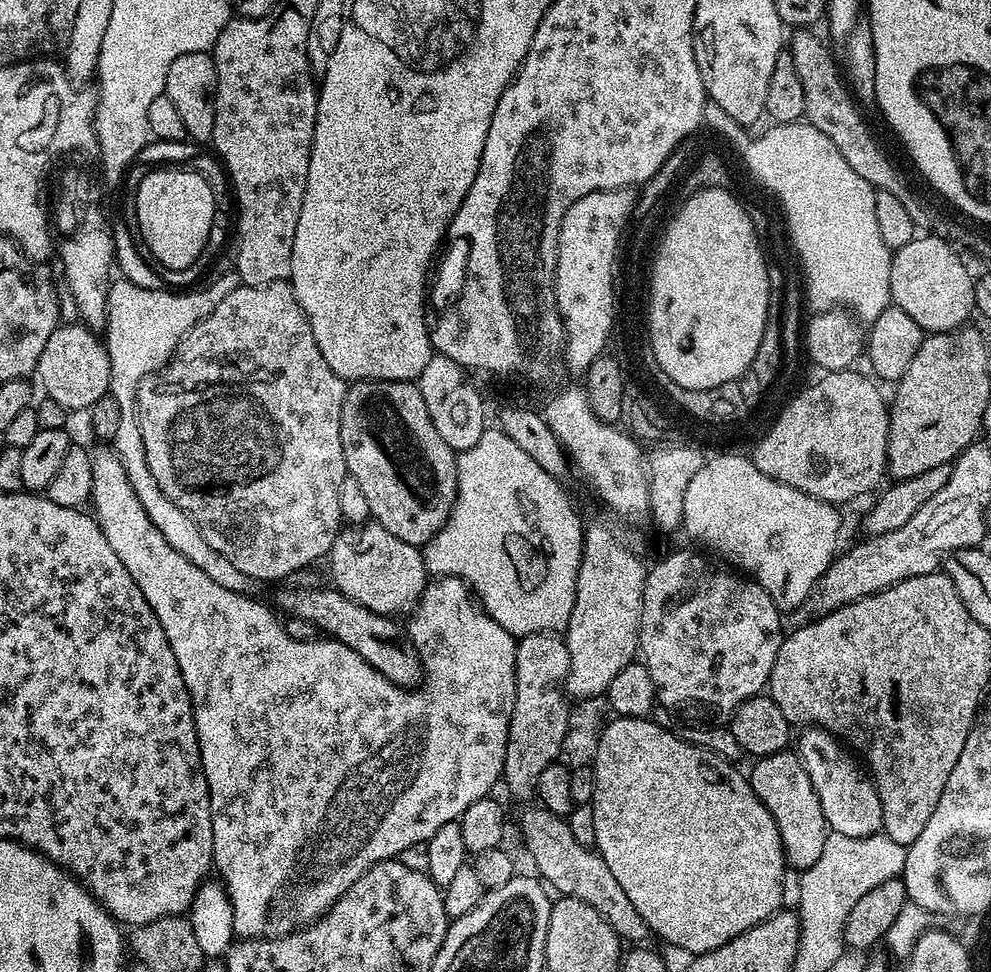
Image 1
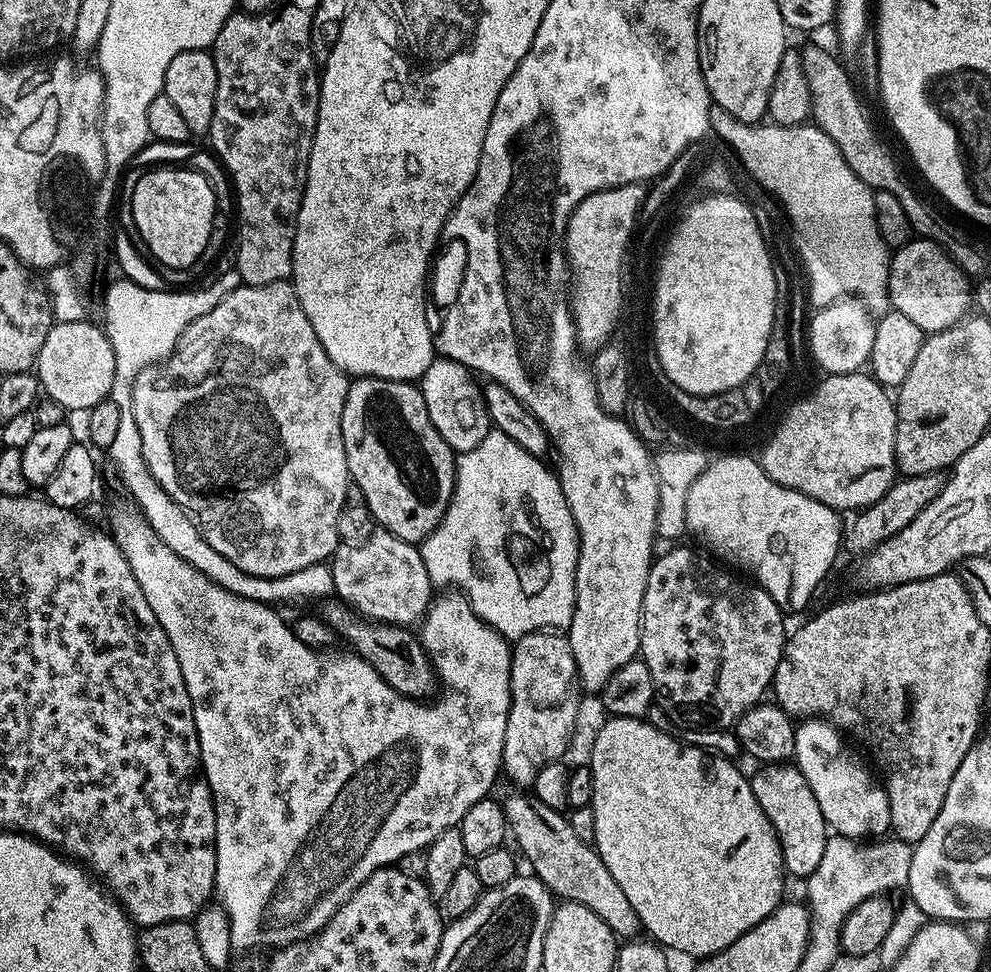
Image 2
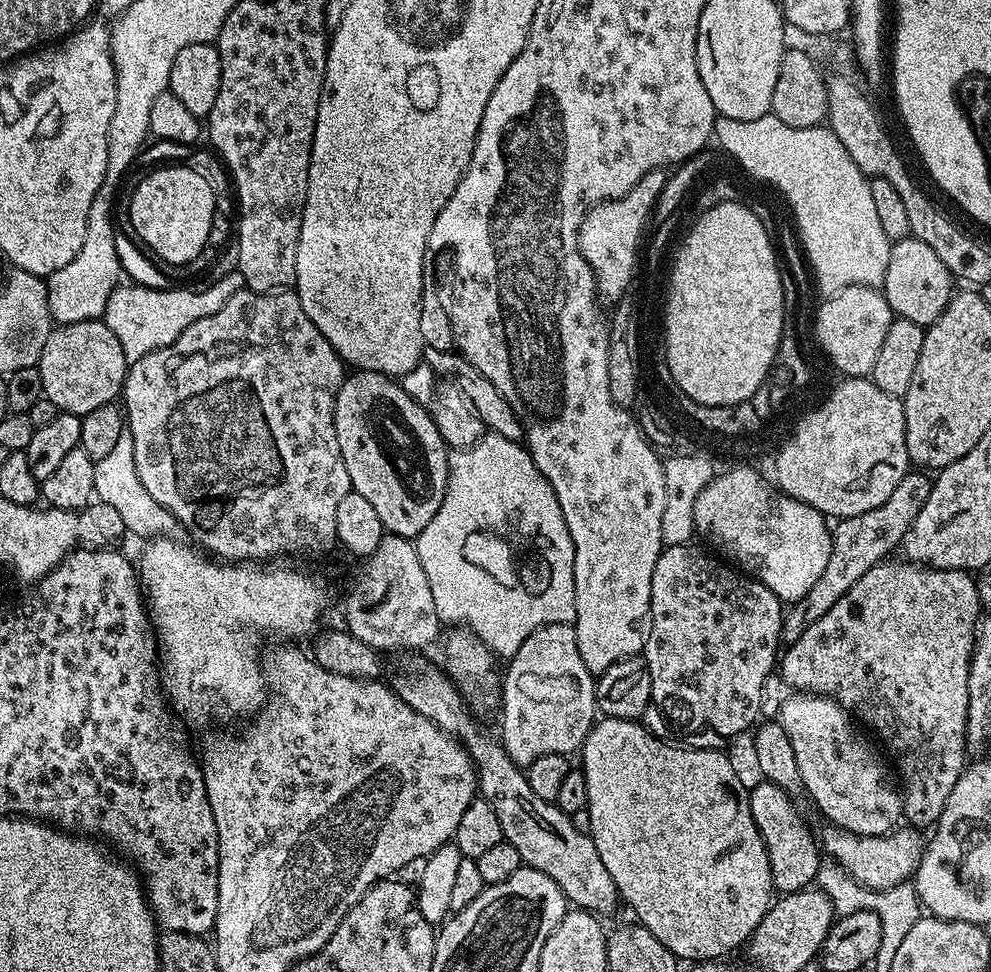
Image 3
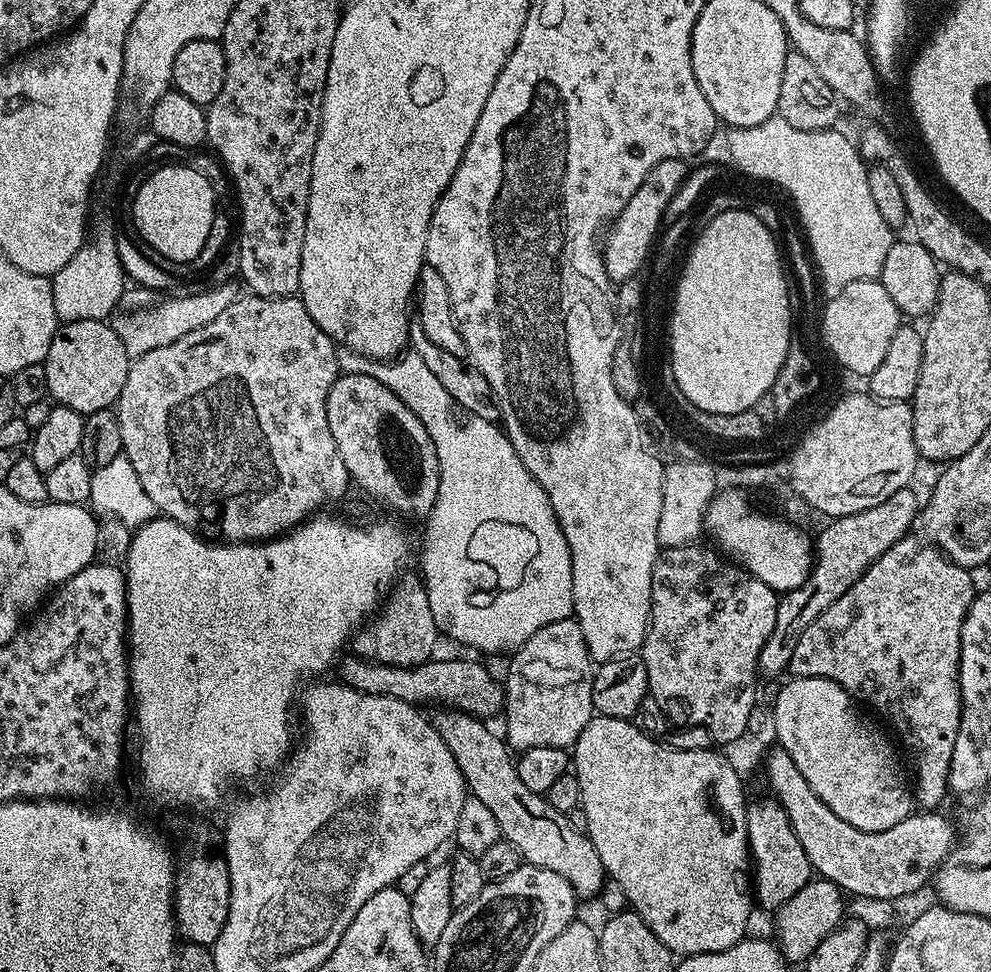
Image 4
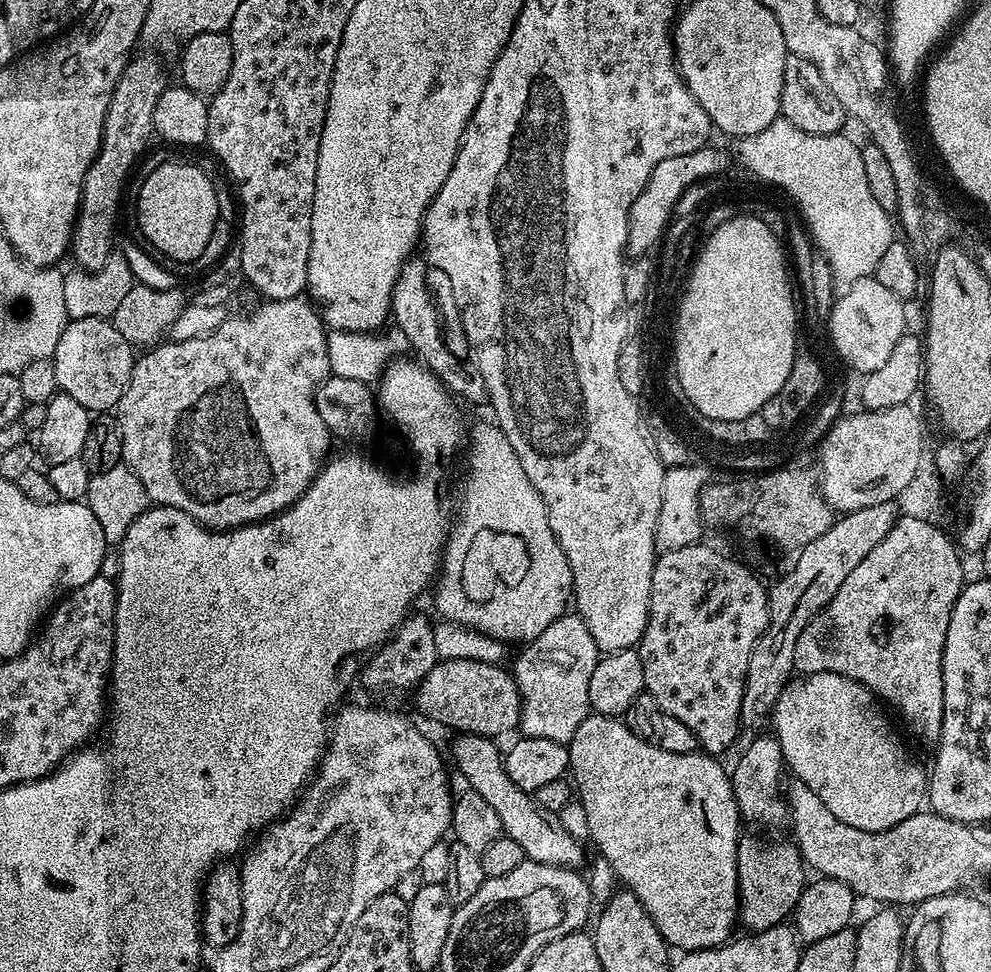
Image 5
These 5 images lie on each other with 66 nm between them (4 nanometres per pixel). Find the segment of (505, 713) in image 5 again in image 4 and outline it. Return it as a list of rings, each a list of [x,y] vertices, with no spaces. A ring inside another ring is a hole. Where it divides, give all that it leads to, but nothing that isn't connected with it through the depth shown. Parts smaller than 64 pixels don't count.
[[[350,654],[338,664],[341,683],[358,689],[359,692],[374,693],[377,696],[392,696],[408,704],[424,706],[426,702],[436,702],[461,712],[468,712],[483,720],[503,709],[503,685],[490,674],[489,670],[474,660],[434,658],[414,668],[390,667],[389,664],[377,664],[363,657]]]

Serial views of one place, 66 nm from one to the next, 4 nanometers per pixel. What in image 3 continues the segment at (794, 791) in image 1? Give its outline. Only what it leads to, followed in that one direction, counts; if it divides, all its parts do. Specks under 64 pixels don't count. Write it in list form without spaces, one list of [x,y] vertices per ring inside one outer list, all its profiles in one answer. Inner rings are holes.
[[[760,782],[760,785],[749,791],[748,801],[750,802],[750,814],[754,814],[754,822],[758,826],[758,834],[762,836],[762,842],[766,848],[769,858],[769,872],[772,875],[772,887],[777,893],[797,892],[809,887],[815,881],[818,870],[822,863],[822,849],[818,843],[814,832],[808,829],[806,821],[800,817],[800,812],[796,809],[797,801],[788,795],[786,790],[782,790],[776,784]]]

